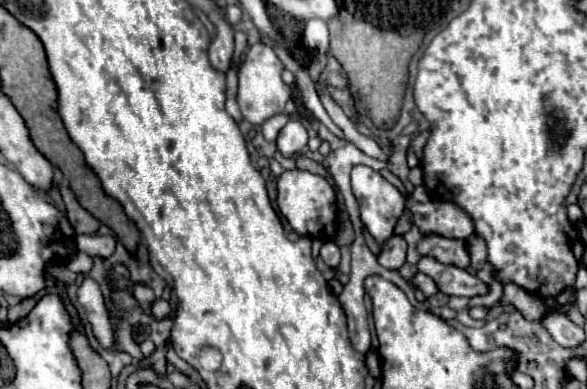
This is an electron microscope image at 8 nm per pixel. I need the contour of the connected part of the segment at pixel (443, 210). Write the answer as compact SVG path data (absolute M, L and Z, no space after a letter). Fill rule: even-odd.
M408 197L406 205L412 211L414 223L422 233L438 233L442 237L454 239L466 239L474 235L474 221L456 203L450 201L418 203L412 197Z

